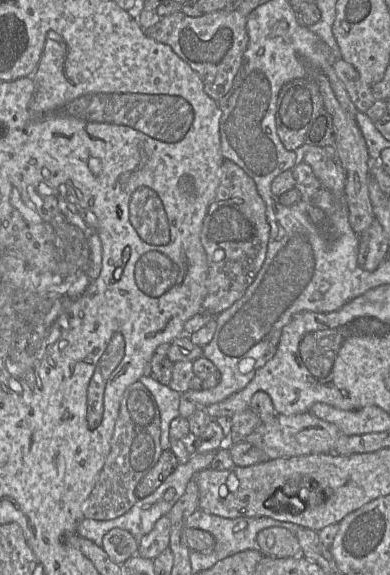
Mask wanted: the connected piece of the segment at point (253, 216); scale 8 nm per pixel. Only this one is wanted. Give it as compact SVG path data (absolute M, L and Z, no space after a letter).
M224 159L216 196L208 207L200 234L208 261L207 293L202 304L205 311L220 314L244 295L265 261L269 238L266 205L254 180L237 164Z

